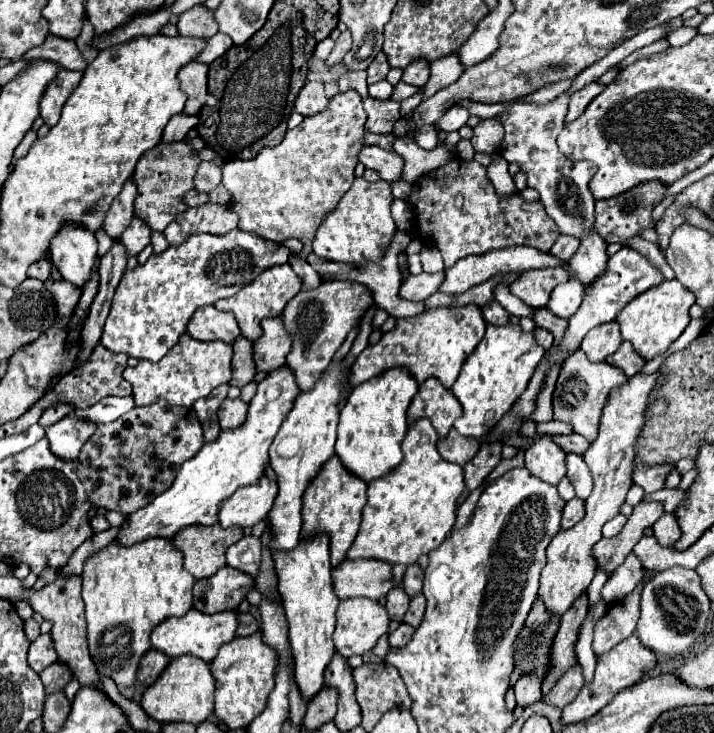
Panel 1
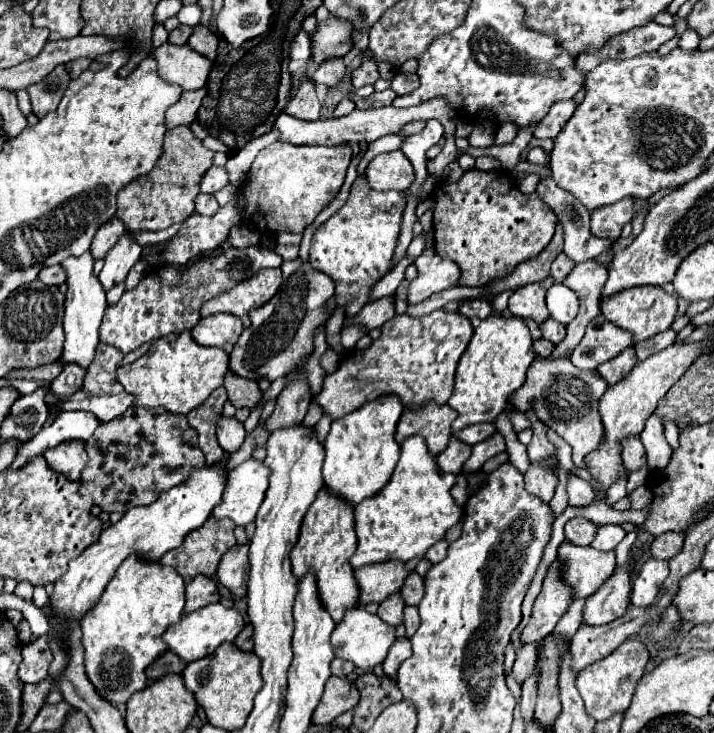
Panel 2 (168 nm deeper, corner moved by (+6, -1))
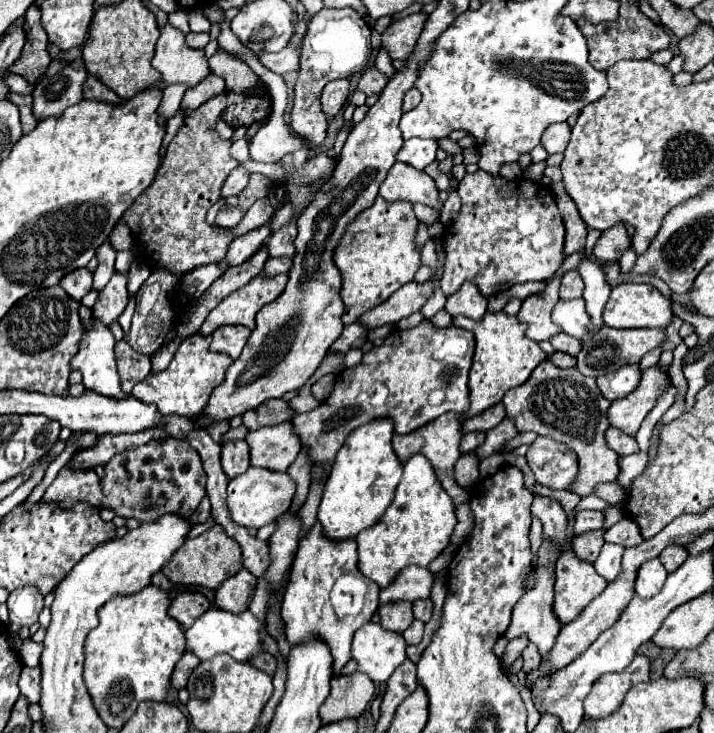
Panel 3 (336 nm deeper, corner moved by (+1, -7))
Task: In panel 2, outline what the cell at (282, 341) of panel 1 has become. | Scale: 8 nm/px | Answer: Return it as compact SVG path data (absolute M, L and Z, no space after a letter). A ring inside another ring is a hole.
M302 259L284 261L280 269L284 273L284 283L268 303L250 313L252 325L242 331L234 351L230 353L228 367L238 377L274 381L290 375L304 357L312 355L314 333L332 317L332 313L326 311L326 303L334 295L336 287L332 277L312 269L312 265Z

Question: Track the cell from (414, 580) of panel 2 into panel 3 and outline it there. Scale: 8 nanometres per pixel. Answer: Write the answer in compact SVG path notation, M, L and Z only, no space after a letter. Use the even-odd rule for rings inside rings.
M417 599L413 603L413 615L415 615L415 619L421 619L421 621L427 623L431 619L431 613L433 613L431 599Z

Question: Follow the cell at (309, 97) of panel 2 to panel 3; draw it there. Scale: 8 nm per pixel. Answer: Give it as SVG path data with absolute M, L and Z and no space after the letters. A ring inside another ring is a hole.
M325 7L321 13L311 17L307 33L303 37L301 67L295 83L295 101L291 109L291 129L297 135L305 137L311 143L311 147L321 145L327 131L327 117L319 105L321 89L333 79L351 77L363 71L369 53L371 53L371 29L357 11Z

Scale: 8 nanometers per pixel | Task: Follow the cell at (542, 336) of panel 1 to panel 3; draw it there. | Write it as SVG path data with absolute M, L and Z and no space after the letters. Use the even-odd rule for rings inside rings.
M555 351L553 355L549 355L547 357L547 361L551 361L553 365L557 365L557 367L575 367L575 357L571 357L571 355L565 355L565 353L561 353L561 351Z

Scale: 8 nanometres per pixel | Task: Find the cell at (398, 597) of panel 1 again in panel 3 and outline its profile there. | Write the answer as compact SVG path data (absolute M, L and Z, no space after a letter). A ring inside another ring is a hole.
M397 601L397 603L381 605L379 607L379 617L381 617L381 625L385 629L395 631L395 633L403 633L413 621L411 603L409 601Z

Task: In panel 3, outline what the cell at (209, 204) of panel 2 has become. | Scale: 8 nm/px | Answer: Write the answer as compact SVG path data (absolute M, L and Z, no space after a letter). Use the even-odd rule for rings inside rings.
M221 207L219 213L217 213L217 219L215 219L215 225L219 227L235 227L239 221L243 219L243 213L239 207Z

